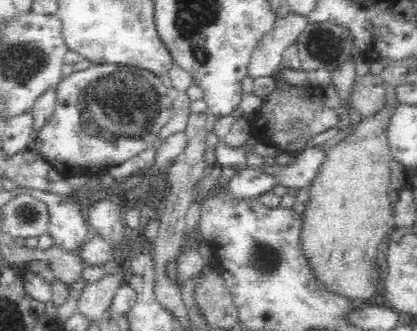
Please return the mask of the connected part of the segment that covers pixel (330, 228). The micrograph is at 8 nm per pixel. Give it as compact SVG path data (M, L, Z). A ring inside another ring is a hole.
M397 101L391 105L385 102L383 108L377 110L373 116L362 117L359 123L341 138L329 143L319 171L309 186L309 202L301 215L301 246L315 277L331 292L347 298L371 298L379 280L383 278L377 271L382 257L377 246L385 238L392 221L389 185L393 176L391 164L394 159L388 146L387 128L397 104Z

